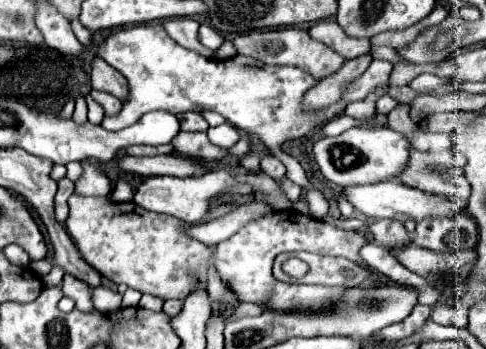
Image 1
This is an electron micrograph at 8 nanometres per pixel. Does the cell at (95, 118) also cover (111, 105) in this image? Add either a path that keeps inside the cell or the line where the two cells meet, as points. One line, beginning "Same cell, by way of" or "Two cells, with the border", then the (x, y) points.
Two cells, with the border (89, 95), (104, 109), (105, 116)

